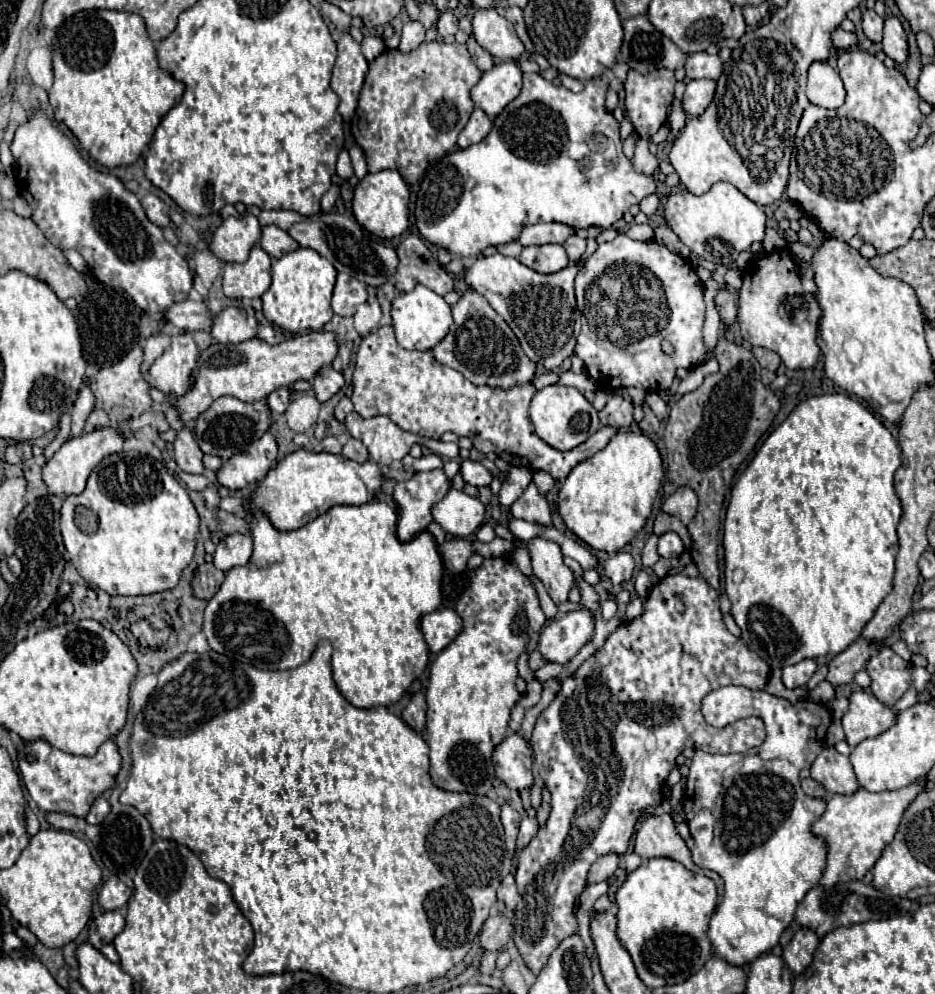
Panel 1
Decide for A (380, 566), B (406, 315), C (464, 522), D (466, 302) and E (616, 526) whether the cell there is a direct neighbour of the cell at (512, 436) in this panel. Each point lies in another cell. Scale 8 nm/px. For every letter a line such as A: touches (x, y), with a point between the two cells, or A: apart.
A: apart
B: touches (405, 347)
C: apart
D: touches (470, 380)
E: touches (587, 457)

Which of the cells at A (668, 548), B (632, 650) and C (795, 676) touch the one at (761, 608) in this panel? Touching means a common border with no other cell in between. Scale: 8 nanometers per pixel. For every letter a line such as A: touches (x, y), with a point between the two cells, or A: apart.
A: apart
B: touches (756, 652)
C: touches (799, 661)

